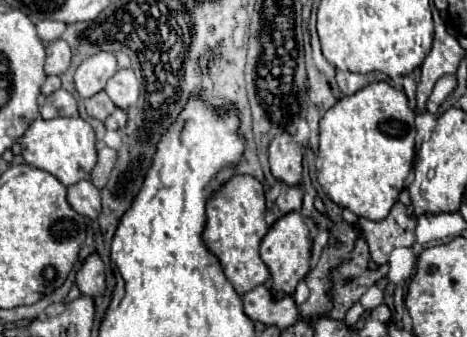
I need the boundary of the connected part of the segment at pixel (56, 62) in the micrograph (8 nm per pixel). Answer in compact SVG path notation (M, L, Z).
M54 40L46 48L46 64L44 70L48 76L58 76L60 78L60 88L62 86L62 76L66 74L70 66L70 48L64 40Z

